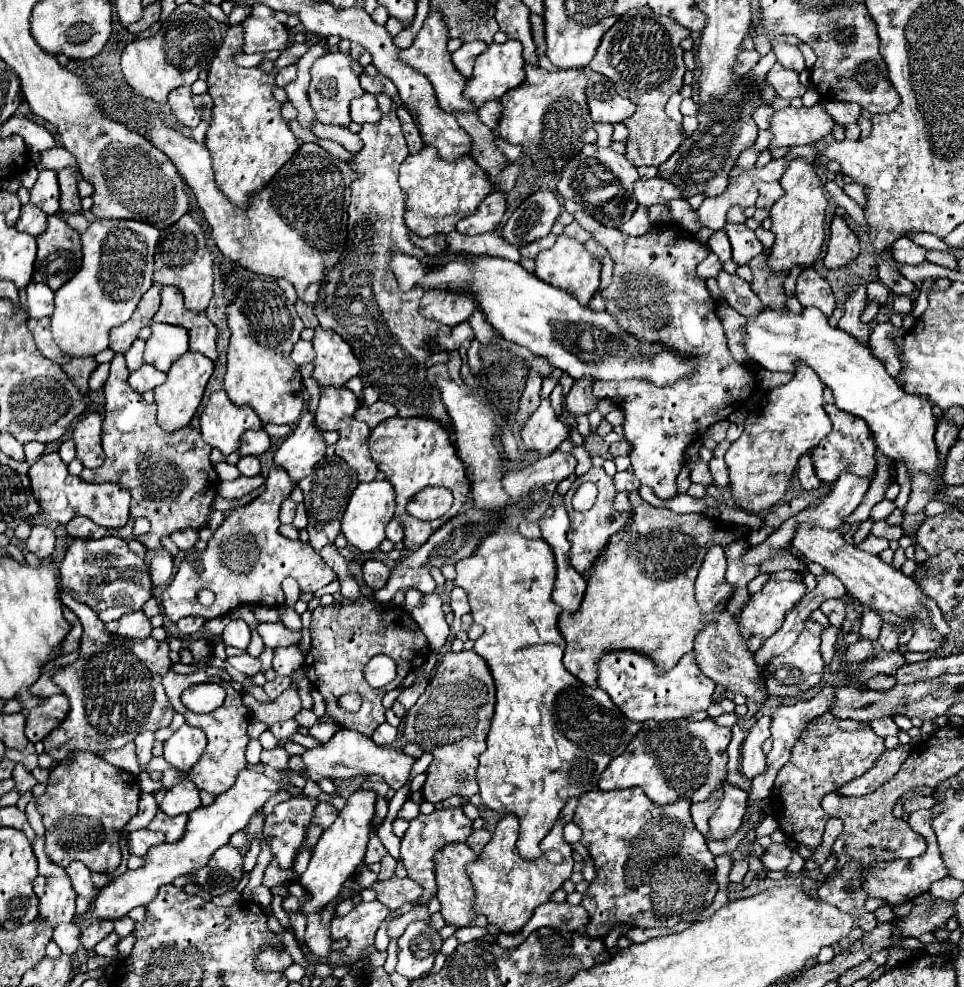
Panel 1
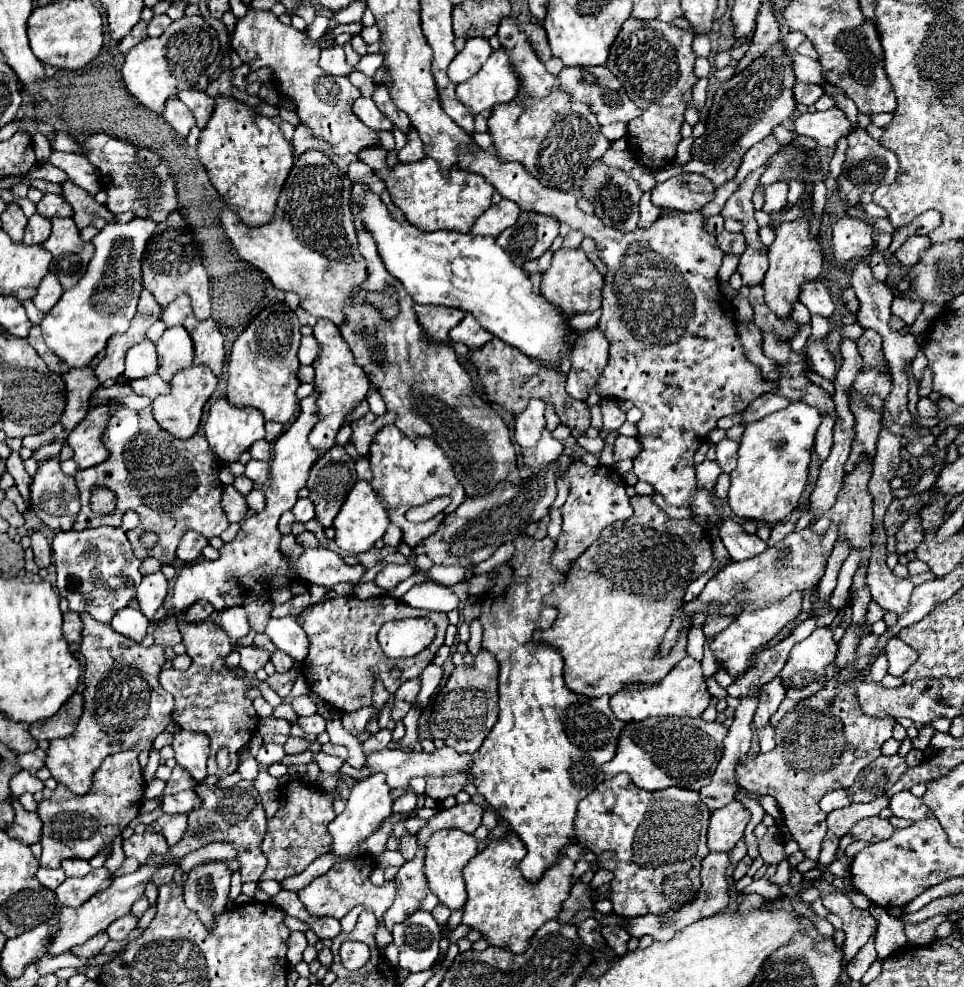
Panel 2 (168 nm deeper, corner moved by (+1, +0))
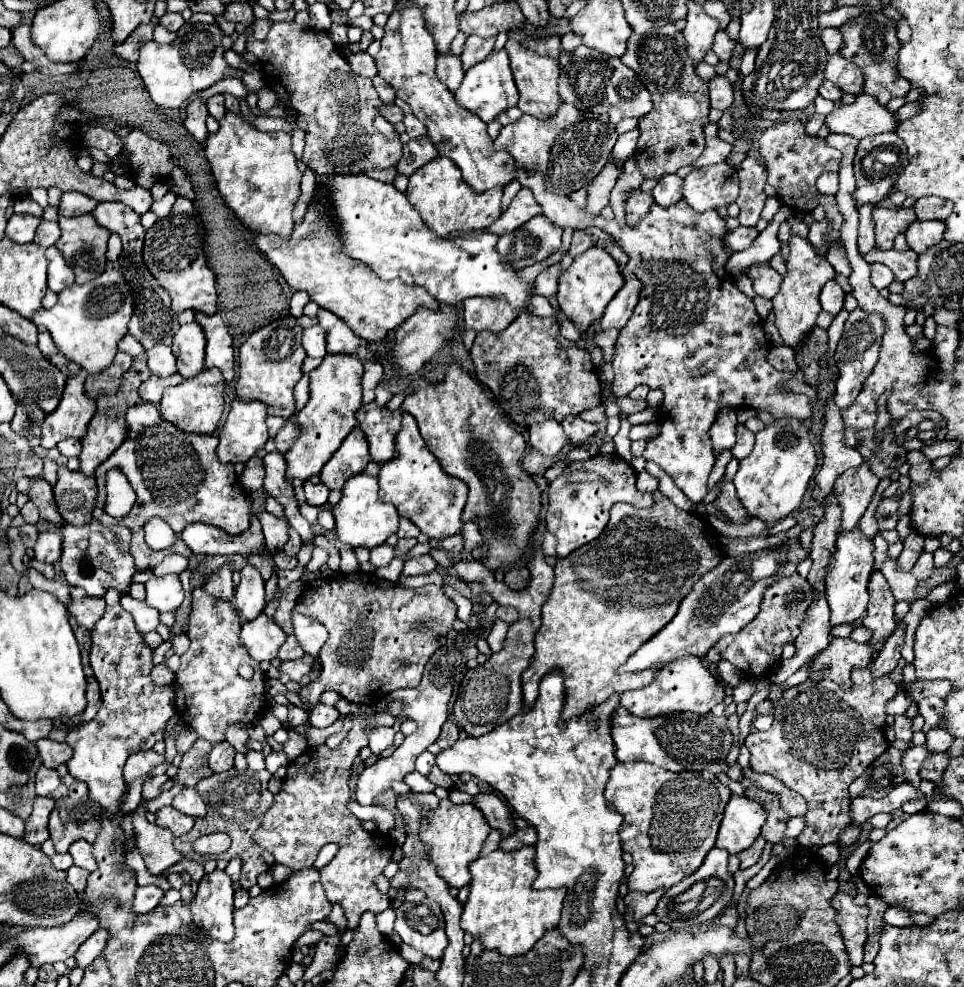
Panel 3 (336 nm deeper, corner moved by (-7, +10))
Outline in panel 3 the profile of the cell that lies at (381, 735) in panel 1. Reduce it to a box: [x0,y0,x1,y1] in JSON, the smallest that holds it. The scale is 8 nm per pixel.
[368,727,394,755]

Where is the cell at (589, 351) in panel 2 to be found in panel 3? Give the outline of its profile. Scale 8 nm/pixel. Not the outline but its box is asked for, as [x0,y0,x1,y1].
[596,279,640,331]

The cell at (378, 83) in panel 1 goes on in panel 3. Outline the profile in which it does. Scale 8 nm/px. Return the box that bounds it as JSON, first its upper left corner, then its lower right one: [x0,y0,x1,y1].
[394,97,426,137]

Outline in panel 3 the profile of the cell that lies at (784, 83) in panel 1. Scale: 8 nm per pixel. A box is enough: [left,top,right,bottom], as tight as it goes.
[818,81,840,101]

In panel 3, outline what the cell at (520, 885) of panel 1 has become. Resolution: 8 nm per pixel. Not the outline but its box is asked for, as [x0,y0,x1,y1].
[462,845,566,955]

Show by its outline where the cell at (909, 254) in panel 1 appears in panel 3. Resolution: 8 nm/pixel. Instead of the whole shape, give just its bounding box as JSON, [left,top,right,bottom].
[906,221,944,253]

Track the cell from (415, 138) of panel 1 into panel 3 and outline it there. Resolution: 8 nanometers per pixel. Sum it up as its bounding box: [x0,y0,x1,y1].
[396,135,438,175]

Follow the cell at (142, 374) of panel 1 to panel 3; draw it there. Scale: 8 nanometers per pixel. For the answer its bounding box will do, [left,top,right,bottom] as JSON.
[138,373,184,405]

